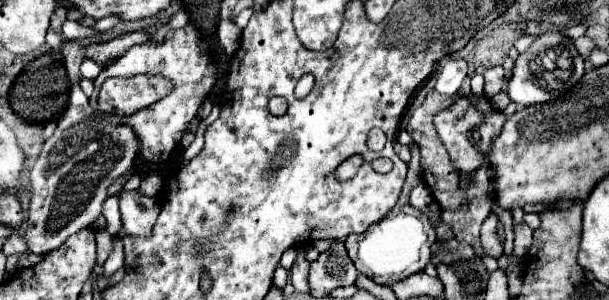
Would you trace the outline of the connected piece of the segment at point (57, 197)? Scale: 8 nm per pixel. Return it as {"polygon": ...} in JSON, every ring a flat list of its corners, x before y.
{"polygon":[[74,84,68,108,62,114,56,132,44,142,42,154,30,170,30,218,24,224,28,250,34,254,52,252,60,248,68,236,92,226,102,214,102,204,108,198,106,188,120,176,126,176,138,154,140,138,130,126,96,116,88,104,88,96]]}

